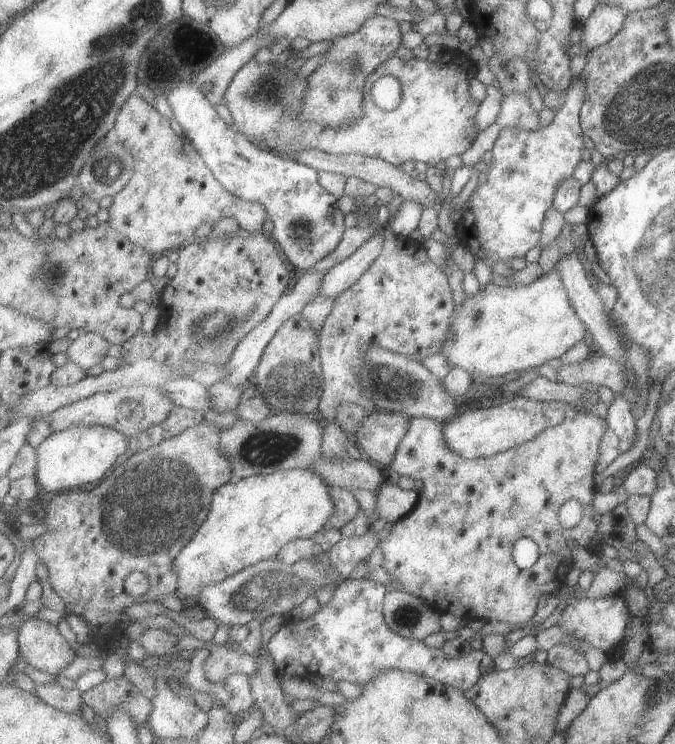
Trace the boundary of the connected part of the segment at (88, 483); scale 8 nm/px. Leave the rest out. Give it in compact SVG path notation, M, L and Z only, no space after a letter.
M72 426L68 430L55 432L40 448L38 449L38 480L42 489L48 492L66 492L74 489L82 489L95 486L106 478L106 474L114 468L114 464L127 454L134 452L134 448L130 448L130 438L126 434L122 434L119 430L114 430L109 426Z

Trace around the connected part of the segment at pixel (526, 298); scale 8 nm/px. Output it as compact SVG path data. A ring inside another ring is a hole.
M556 265L553 271L543 274L528 286L524 281L517 281L516 286L509 287L498 286L491 282L482 286L478 294L467 296L466 300L457 306L442 354L447 358L451 368L468 370L473 377L477 374L487 378L497 378L549 363L553 359L560 358L585 338L588 338L588 327L574 310L573 302L568 298L568 292L562 284L562 277L558 274Z

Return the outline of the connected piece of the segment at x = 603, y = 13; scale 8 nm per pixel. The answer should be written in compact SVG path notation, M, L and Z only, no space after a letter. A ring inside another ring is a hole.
M600 2L592 14L579 25L582 31L581 44L584 50L594 50L606 44L622 28L626 12L612 2Z

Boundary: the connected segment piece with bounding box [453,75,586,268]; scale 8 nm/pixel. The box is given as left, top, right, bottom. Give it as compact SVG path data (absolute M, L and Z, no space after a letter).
M580 75L574 78L569 88L563 94L562 105L558 108L557 115L548 126L540 127L535 131L526 131L506 127L500 135L500 140L493 148L494 160L487 168L487 177L484 184L477 187L465 203L461 223L453 230L461 235L461 242L465 242L472 248L472 252L491 268L498 262L510 264L514 258L526 256L528 250L539 244L542 238L541 228L548 212L553 206L554 197L558 186L570 178L576 170L576 166L582 160L582 148L584 148L585 134L581 127L581 108L585 104L586 82Z

